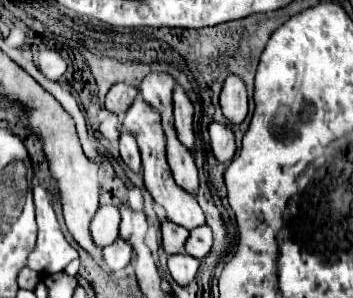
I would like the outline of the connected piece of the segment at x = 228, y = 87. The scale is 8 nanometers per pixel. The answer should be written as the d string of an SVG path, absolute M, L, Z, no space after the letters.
M230 74L224 80L222 92L220 92L220 108L232 124L240 124L246 118L248 94L246 94L246 84L244 80L240 80L240 76Z

